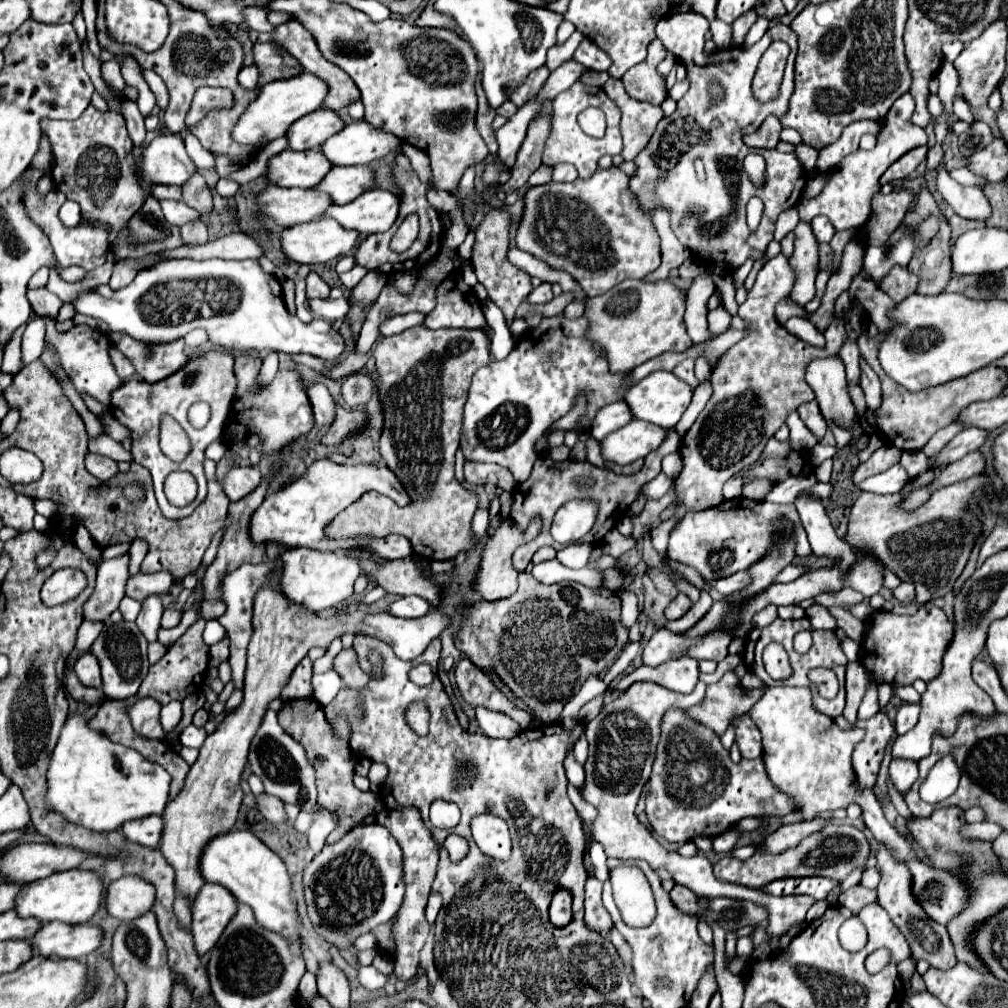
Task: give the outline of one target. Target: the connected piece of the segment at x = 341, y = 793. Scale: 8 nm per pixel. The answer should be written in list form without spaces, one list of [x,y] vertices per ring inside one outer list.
[[[299,699],[293,703],[285,703],[283,709],[279,711],[279,723],[285,729],[285,733],[289,733],[293,739],[297,739],[305,747],[309,761],[313,763],[315,773],[317,773],[317,791],[319,791],[317,799],[319,799],[319,803],[341,815],[341,825],[327,839],[327,843],[335,843],[337,839],[341,839],[345,835],[345,831],[357,819],[363,819],[365,815],[373,813],[373,809],[377,805],[377,797],[375,797],[375,793],[359,791],[353,785],[353,761],[351,761],[353,753],[343,741],[339,741],[333,735],[331,725],[325,721],[323,707],[317,701]]]

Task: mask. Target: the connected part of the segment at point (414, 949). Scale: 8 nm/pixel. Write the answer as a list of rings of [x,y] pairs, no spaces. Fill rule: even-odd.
[[[383,811],[377,815],[377,823],[385,825],[391,835],[397,839],[401,851],[403,851],[403,883],[405,883],[405,897],[401,903],[401,909],[397,911],[391,937],[395,941],[393,961],[395,961],[395,975],[399,979],[409,981],[419,967],[419,951],[423,949],[427,937],[429,937],[429,923],[425,921],[425,905],[431,891],[431,883],[435,879],[435,867],[437,867],[437,843],[433,843],[429,829],[425,827],[421,815],[417,811]]]

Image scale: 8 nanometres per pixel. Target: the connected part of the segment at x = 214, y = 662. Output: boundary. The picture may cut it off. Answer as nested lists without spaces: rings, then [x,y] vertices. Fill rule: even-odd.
[[[223,639],[223,641],[219,641],[217,645],[211,647],[209,665],[211,665],[211,667],[219,667],[219,663],[225,661],[225,659],[229,659],[229,641],[227,641],[227,639]]]

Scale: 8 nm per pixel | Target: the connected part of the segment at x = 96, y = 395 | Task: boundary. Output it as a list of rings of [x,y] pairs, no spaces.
[[[49,325],[47,337],[45,337],[45,351],[39,359],[43,361],[45,369],[51,375],[55,375],[55,369],[61,367],[67,373],[69,381],[73,383],[73,387],[79,395],[91,395],[93,399],[101,401],[103,405],[109,405],[109,395],[113,389],[117,389],[117,385],[121,385],[121,379],[117,379],[117,373],[111,367],[109,353],[105,353],[101,349],[97,351],[97,347],[99,347],[97,333],[91,331],[87,325],[81,325],[77,329],[79,331],[67,331],[61,335],[61,333],[57,333],[55,325]]]

